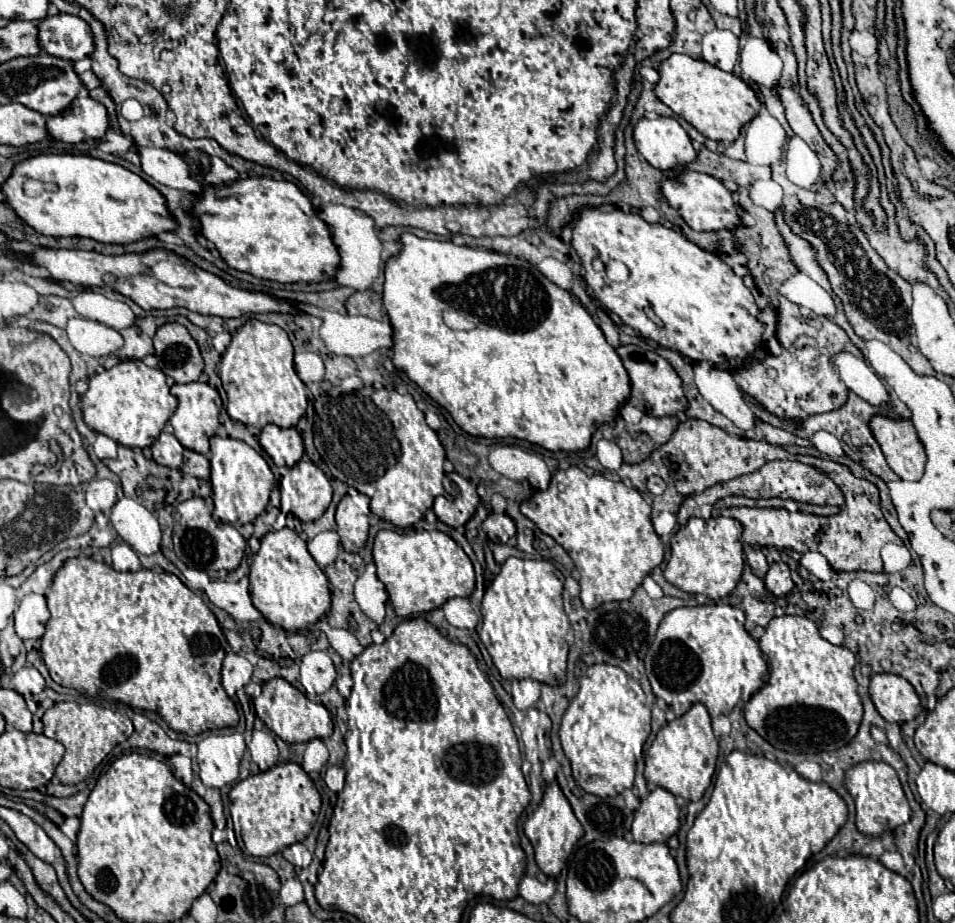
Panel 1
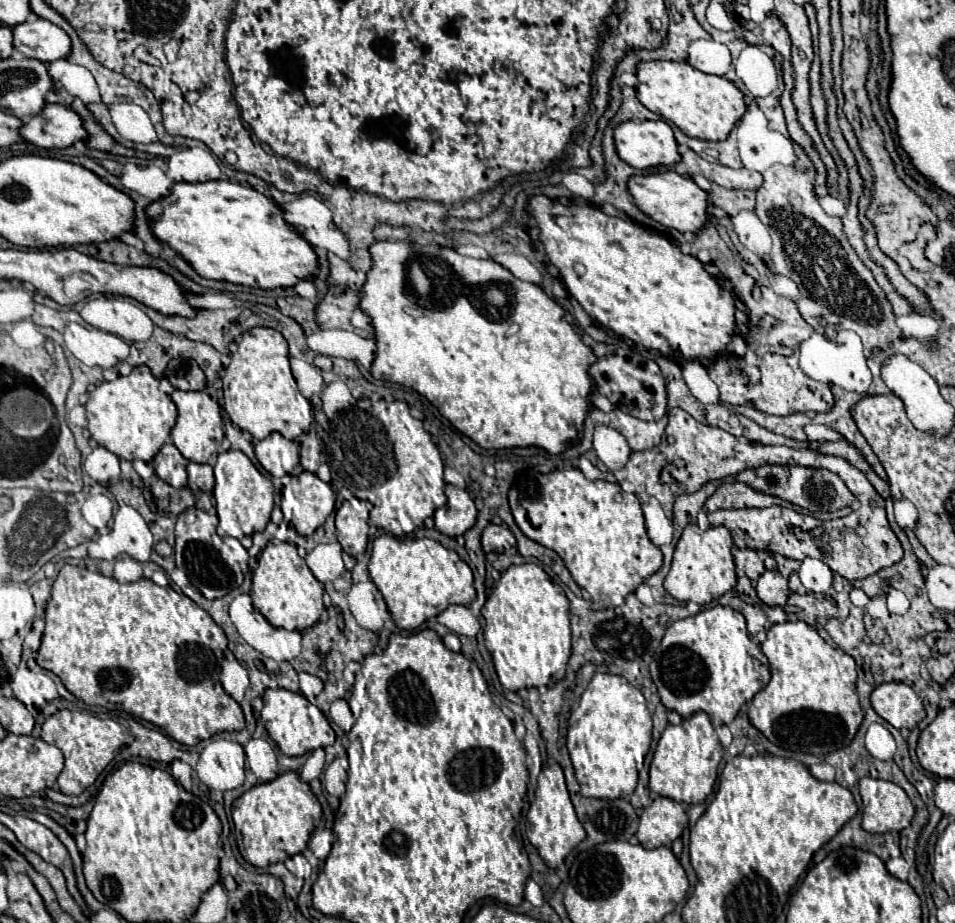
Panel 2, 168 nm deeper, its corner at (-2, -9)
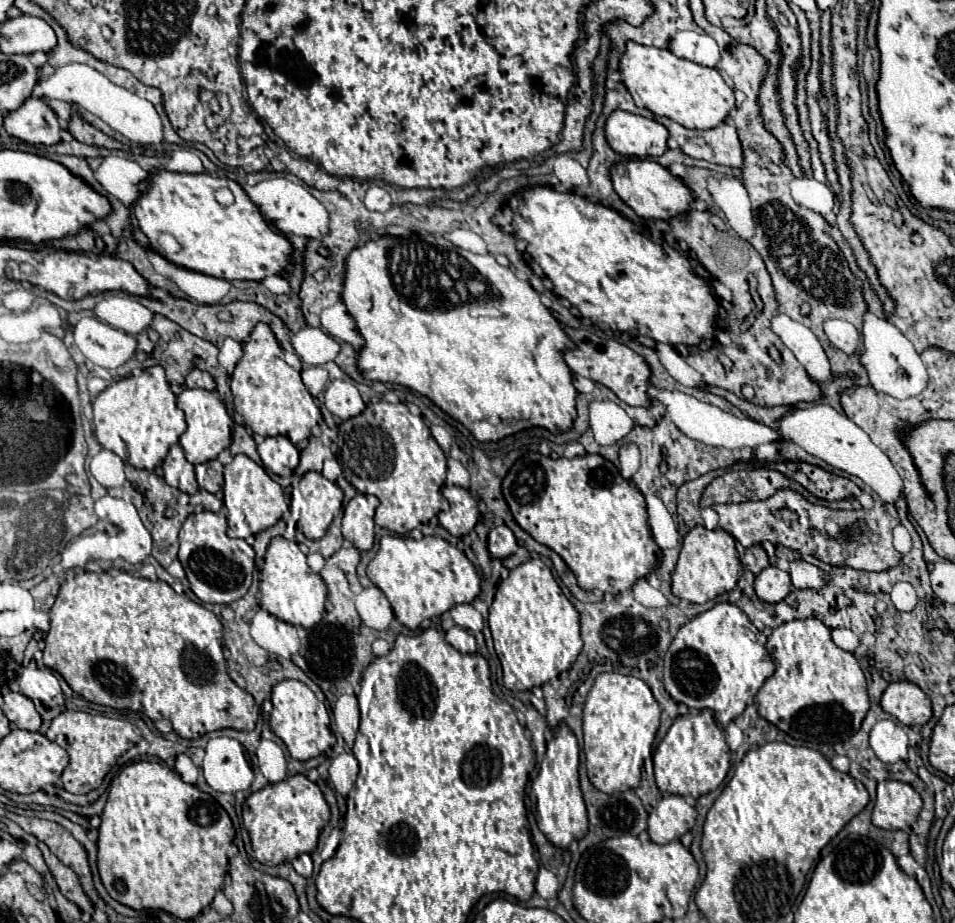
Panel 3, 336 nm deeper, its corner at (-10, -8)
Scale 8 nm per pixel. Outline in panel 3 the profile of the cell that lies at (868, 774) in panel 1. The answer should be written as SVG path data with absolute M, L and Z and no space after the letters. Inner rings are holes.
M885 780L877 784L877 804L871 820L877 828L909 830L919 816L921 796L905 782Z

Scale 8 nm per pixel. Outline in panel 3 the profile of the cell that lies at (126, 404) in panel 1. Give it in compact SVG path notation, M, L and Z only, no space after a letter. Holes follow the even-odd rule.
M161 366L145 368L141 376L121 378L113 382L93 400L93 422L99 444L117 454L133 468L155 470L163 464L169 446L187 430L185 416L175 404L175 394L169 388L165 370Z

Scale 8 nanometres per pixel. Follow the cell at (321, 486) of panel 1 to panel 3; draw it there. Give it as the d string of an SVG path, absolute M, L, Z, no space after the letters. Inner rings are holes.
M307 472L299 482L299 490L307 500L307 512L303 512L297 522L299 530L307 538L325 536L333 518L342 511L343 492L319 472Z

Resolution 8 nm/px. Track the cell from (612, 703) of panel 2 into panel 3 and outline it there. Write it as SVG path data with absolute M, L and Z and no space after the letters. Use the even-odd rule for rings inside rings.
M605 672L595 678L583 710L583 750L587 776L597 790L611 794L639 786L643 763L652 757L660 715L661 708L643 680L617 672Z

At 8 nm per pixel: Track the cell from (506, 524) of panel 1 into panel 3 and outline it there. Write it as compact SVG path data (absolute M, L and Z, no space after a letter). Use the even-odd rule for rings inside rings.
M497 526L497 528L493 528L493 530L489 532L487 542L489 542L489 552L491 552L491 556L493 556L493 558L499 558L499 560L515 554L517 548L519 548L513 532L511 532L507 526Z

